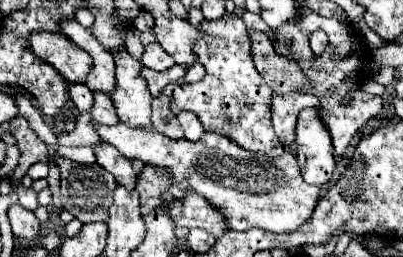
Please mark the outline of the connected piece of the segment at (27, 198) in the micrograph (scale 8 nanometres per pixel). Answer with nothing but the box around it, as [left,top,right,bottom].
[17,186,39,212]

